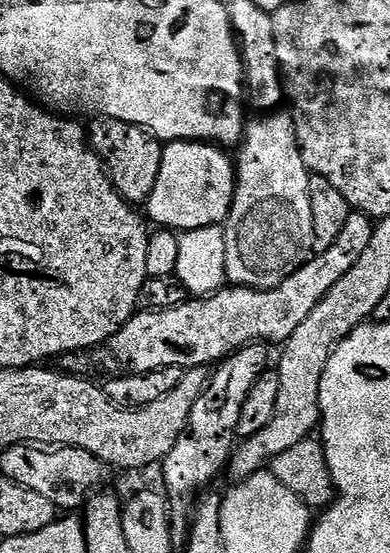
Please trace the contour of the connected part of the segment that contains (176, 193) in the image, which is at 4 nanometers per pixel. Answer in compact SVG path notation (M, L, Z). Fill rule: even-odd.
M203 141L167 142L158 183L146 202L147 220L164 231L201 229L227 221L236 194L236 167L224 153L223 148Z

